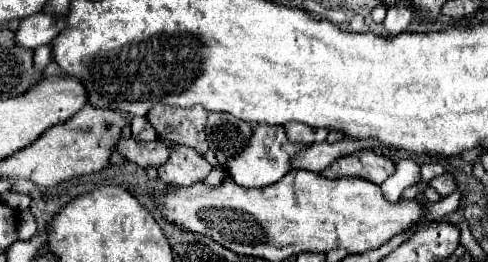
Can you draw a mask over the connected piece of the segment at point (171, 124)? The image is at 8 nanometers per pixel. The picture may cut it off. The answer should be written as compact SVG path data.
M156 105L150 109L146 119L152 123L160 139L178 141L180 145L188 145L196 149L198 153L208 151L204 125L206 125L208 111L200 105L192 107L168 107L168 105Z

